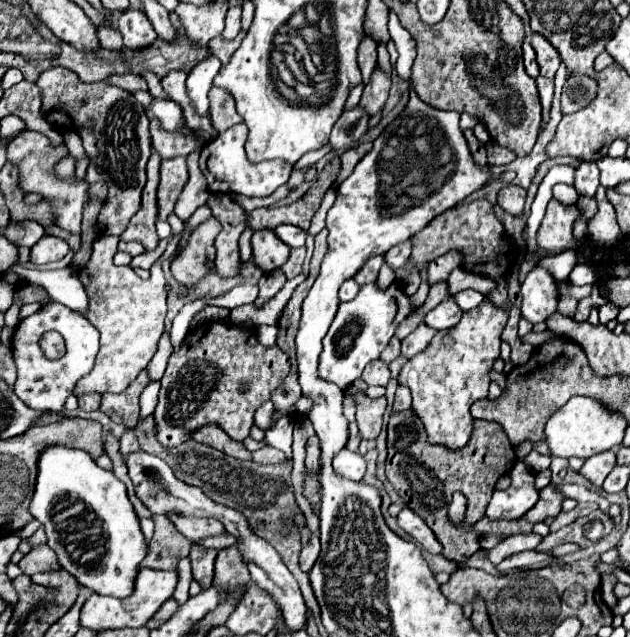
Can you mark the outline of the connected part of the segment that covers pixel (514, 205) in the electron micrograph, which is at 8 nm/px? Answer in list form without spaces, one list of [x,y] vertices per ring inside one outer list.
[[[516,185],[502,187],[498,191],[498,205],[513,216],[521,215],[524,211],[526,191]]]

